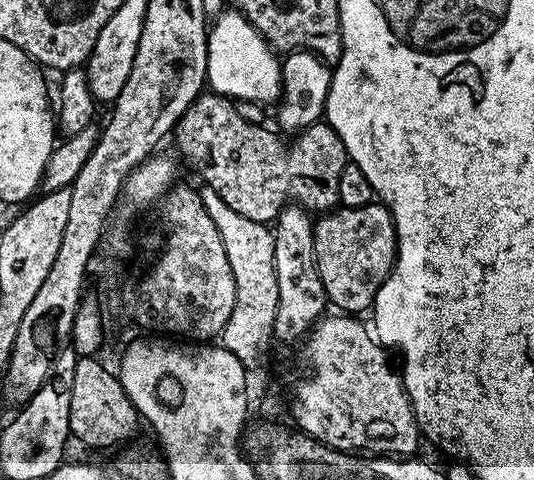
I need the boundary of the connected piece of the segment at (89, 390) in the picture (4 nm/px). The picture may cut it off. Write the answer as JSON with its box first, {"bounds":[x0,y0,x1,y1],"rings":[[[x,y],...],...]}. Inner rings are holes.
{"bounds":[70,357,140,448],"rings":[[[79,357],[76,364],[70,401],[70,433],[73,439],[94,448],[110,448],[128,441],[140,427],[140,415],[120,385],[117,375],[100,362],[97,357]]]}

